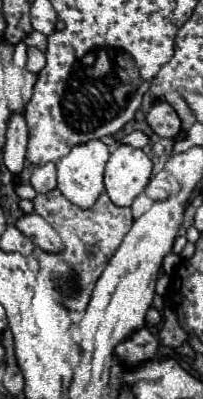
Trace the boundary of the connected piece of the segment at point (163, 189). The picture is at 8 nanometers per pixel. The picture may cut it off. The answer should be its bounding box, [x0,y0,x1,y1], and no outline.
[145,171,171,201]

